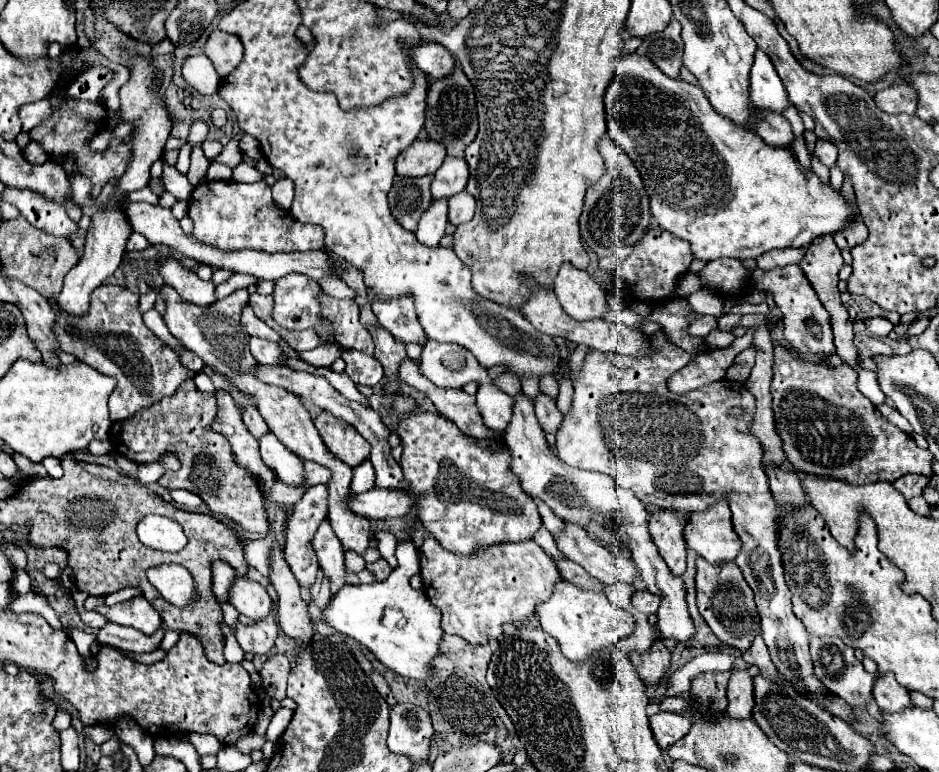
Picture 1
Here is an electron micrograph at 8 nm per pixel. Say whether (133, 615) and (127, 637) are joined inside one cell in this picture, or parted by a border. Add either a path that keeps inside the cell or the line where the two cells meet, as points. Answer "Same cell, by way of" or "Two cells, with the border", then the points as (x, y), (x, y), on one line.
Two cells, with the border (109, 623), (121, 624), (122, 626), (136, 628), (136, 630), (140, 630), (140, 632), (143, 632), (145, 635), (148, 636), (155, 634), (163, 625)

